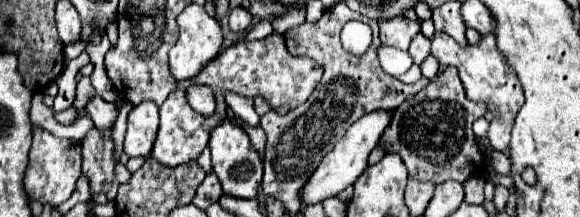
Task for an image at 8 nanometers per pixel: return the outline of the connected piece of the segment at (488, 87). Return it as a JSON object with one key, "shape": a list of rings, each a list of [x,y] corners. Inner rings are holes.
{"shape":[[[435,32],[433,36],[439,36],[439,38],[435,38],[437,46],[433,46],[433,48],[437,54],[433,54],[433,56],[437,56],[443,66],[455,66],[459,70],[459,78],[465,86],[467,98],[483,100],[487,104],[489,112],[493,112],[493,120],[491,120],[489,132],[487,132],[491,146],[495,150],[507,150],[509,148],[509,132],[513,128],[513,120],[521,108],[523,98],[521,98],[521,82],[513,74],[513,70],[509,70],[509,66],[505,64],[505,58],[497,50],[495,36],[481,36],[479,44],[475,44],[475,46],[471,46],[471,44],[459,46],[453,38],[449,38],[441,32]]]}

